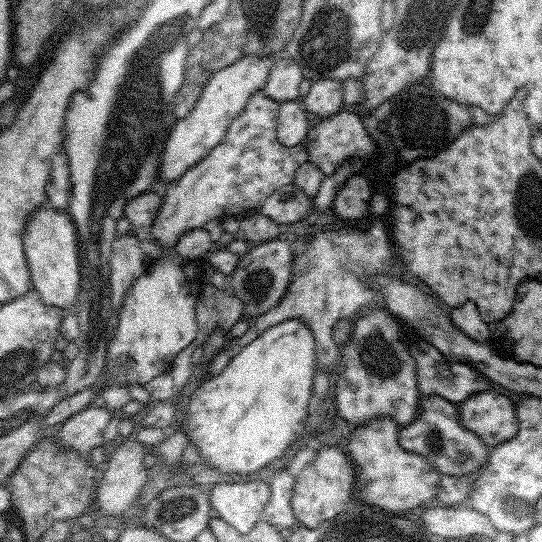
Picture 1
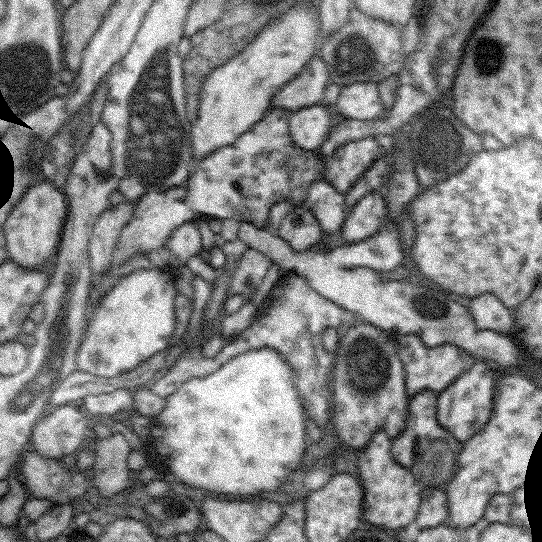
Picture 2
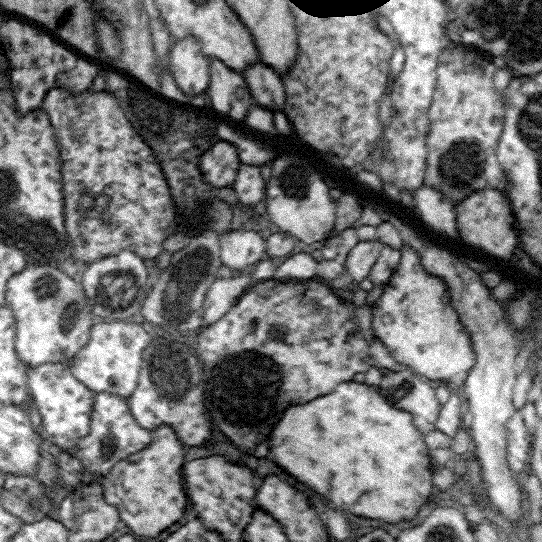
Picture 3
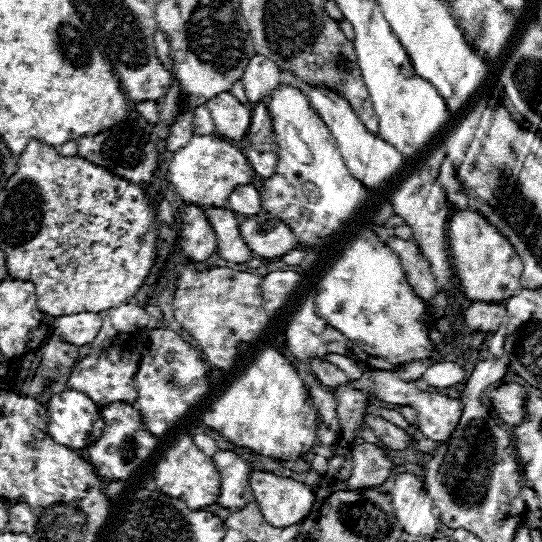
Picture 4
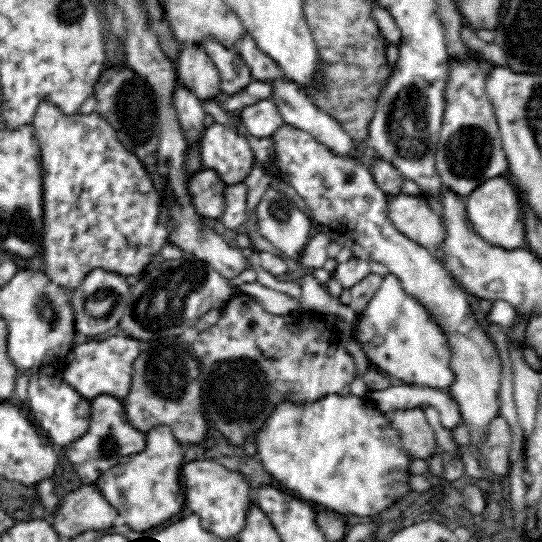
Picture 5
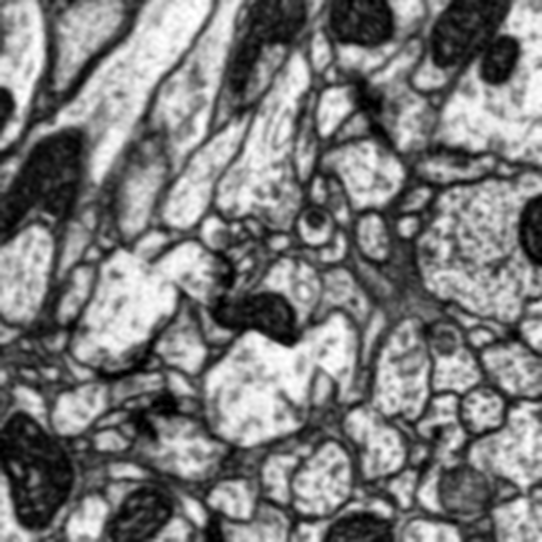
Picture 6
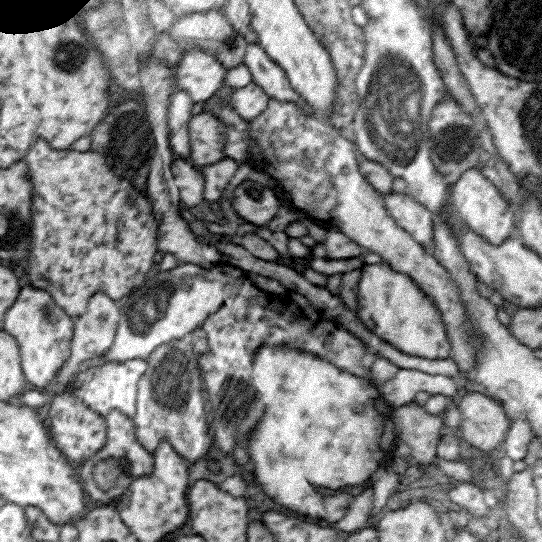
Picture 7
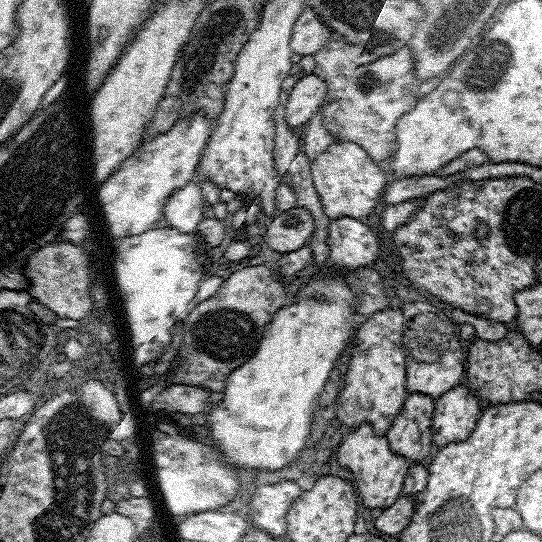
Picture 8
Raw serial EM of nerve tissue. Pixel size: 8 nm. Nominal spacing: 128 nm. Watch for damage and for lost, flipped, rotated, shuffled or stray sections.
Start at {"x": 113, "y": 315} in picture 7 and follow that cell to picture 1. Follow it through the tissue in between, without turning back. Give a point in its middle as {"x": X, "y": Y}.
{"x": 467, "y": 320}

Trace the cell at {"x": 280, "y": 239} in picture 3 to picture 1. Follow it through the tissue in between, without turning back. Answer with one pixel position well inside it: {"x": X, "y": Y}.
{"x": 262, "y": 274}

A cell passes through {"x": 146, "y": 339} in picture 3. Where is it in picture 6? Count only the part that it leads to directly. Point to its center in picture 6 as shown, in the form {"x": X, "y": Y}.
{"x": 458, "y": 372}

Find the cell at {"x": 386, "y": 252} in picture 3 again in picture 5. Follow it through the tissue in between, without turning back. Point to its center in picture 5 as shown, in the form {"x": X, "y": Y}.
{"x": 365, "y": 290}

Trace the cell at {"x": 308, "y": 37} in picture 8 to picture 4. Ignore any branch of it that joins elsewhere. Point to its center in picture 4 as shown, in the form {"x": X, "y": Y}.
{"x": 262, "y": 77}

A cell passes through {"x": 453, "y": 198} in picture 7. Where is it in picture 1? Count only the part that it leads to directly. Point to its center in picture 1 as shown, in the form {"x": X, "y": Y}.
{"x": 52, "y": 264}

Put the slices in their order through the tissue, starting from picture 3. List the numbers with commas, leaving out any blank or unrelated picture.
3, 5, 7, 2, 1, 4, 6, 8

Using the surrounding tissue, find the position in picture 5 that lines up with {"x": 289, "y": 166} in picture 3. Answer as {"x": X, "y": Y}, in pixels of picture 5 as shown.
{"x": 277, "y": 190}

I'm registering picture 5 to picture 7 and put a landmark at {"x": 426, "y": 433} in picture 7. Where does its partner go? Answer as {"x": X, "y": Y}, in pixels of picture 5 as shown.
{"x": 427, "y": 453}

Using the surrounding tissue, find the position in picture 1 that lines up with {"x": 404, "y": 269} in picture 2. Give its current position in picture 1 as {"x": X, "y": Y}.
{"x": 382, "y": 246}

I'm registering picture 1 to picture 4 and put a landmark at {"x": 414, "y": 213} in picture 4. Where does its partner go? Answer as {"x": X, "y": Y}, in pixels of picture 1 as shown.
{"x": 106, "y": 228}

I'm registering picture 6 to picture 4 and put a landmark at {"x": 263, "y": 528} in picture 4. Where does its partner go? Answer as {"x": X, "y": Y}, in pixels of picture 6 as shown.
{"x": 251, "y": 530}

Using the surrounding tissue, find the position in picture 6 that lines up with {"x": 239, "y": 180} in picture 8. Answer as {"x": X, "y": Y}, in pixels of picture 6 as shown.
{"x": 261, "y": 200}

